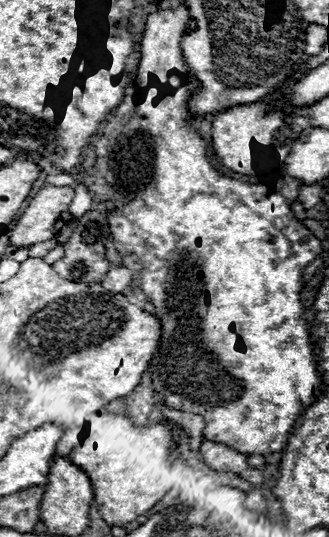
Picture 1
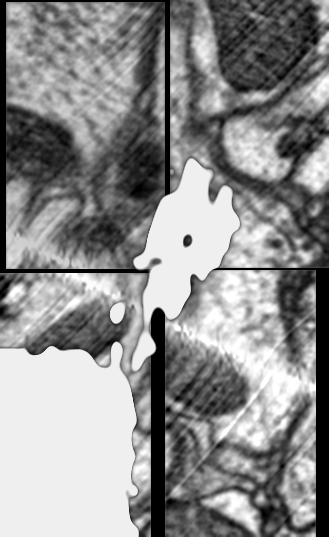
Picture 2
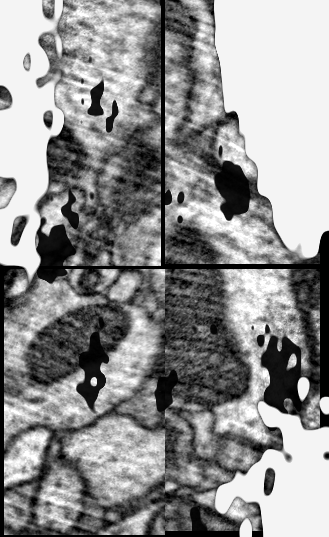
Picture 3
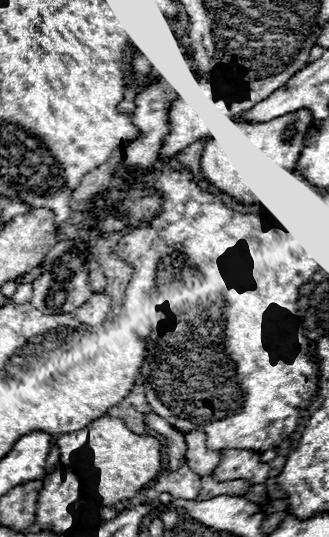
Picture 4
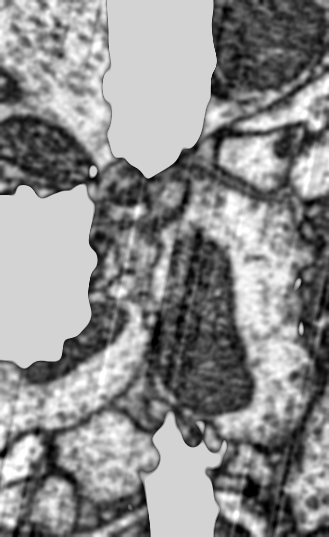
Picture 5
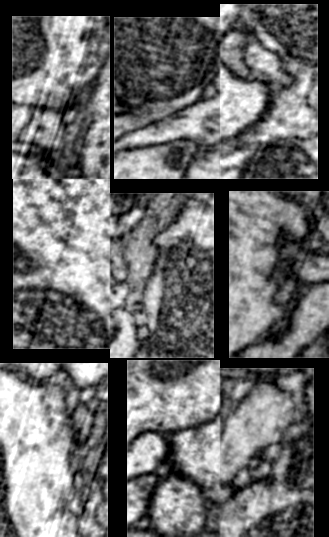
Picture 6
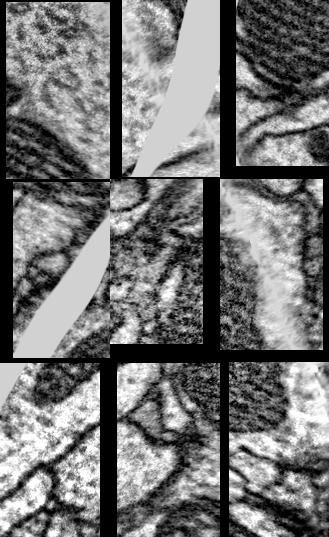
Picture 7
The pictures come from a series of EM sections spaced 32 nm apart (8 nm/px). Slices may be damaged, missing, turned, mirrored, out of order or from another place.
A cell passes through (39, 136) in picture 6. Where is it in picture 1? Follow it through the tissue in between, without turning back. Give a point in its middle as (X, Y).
(219, 457)

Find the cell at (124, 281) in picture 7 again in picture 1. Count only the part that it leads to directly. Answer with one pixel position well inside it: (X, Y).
(120, 277)

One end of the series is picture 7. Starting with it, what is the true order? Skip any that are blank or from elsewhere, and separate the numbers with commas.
7, 6, 5, 4, 3, 2, 1

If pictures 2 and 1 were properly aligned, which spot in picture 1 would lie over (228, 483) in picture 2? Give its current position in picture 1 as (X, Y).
(217, 480)

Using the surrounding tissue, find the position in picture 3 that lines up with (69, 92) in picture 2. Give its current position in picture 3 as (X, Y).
(68, 92)

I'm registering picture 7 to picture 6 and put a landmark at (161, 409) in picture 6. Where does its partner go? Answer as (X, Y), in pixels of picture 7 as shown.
(49, 437)

